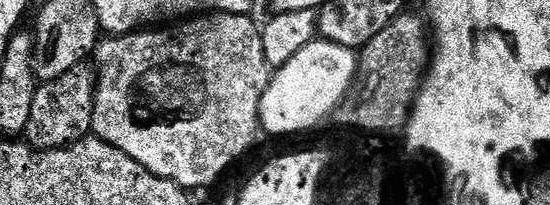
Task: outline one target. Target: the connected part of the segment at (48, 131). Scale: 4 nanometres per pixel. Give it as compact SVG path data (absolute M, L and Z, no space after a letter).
M79 65L52 81L41 82L35 91L26 131L25 142L33 149L62 149L89 136L93 123L95 74Z

